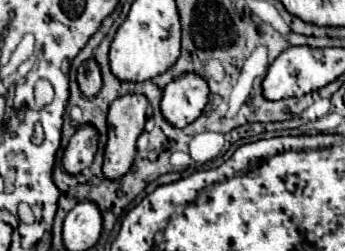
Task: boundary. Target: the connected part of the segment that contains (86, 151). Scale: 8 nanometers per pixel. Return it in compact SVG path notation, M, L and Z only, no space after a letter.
M80 126L64 150L62 156L64 172L70 176L78 176L82 170L86 170L92 164L96 150L98 150L96 130L88 126Z

